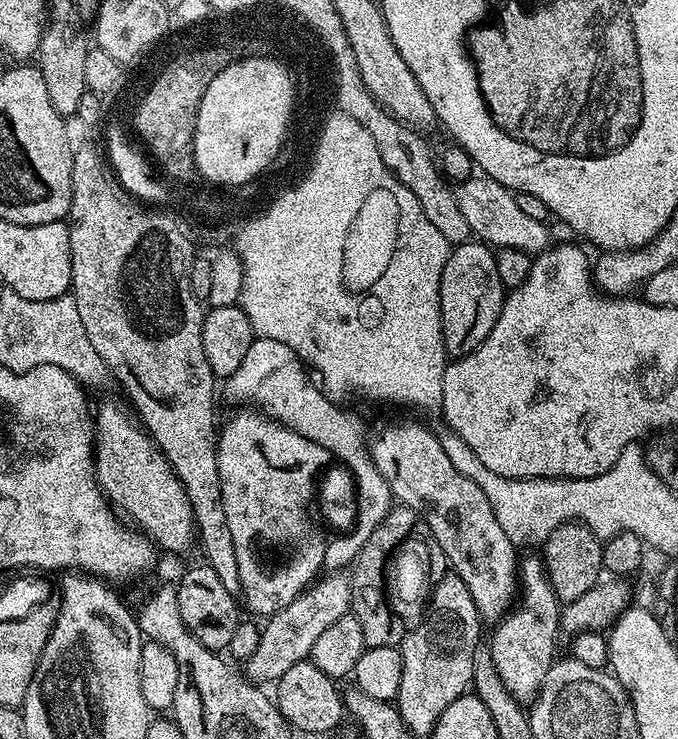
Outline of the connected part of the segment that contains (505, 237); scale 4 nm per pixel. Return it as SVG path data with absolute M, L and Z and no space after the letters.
M473 174L468 180L459 181L454 188L458 206L469 224L473 237L493 249L517 248L529 254L539 254L549 247L548 224L535 220L520 209L512 189L494 182L483 174Z

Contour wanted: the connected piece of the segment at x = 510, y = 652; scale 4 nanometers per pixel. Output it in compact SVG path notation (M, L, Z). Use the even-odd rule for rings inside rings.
M539 555L528 556L518 564L518 599L508 609L492 632L490 651L494 670L506 685L506 690L518 701L528 706L540 695L540 688L546 683L546 674L557 659L556 638L562 634L560 613L562 601L550 587L550 578Z

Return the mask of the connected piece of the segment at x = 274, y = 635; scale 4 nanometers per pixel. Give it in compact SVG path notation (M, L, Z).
M344 574L326 576L305 588L294 602L290 602L282 610L267 617L266 623L260 629L258 650L254 650L254 654L246 662L247 679L260 686L268 686L280 680L282 674L290 670L290 666L311 657L314 642L318 642L318 637L329 626L334 626L338 618L349 615L352 607L351 579Z

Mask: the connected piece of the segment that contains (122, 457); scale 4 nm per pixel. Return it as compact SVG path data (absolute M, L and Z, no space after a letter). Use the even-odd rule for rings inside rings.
M104 400L100 404L100 409L97 407L94 412L94 467L96 470L96 484L100 487L100 491L105 497L121 512L124 516L129 516L154 543L160 548L165 548L168 552L184 552L188 547L193 547L194 533L196 532L196 521L192 518L192 507L190 506L190 498L186 498L186 490L182 486L182 482L174 474L174 470L170 466L168 459L162 455L160 448L152 441L152 437L144 431L143 427L138 423L137 417L133 415L127 407L123 408L116 400Z

